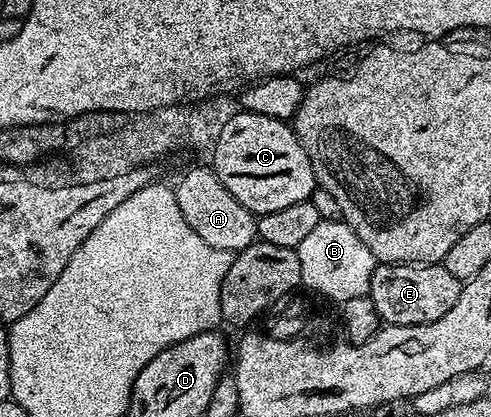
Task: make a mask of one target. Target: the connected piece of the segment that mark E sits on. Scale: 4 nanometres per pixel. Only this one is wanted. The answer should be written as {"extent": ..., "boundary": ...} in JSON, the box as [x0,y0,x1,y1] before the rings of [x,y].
{"extent":[367,263,462,326],"boundary":[[[377,263],[370,278],[367,296],[374,302],[384,324],[418,326],[438,322],[458,302],[462,281],[454,278],[450,270],[438,264],[381,264]]]}

